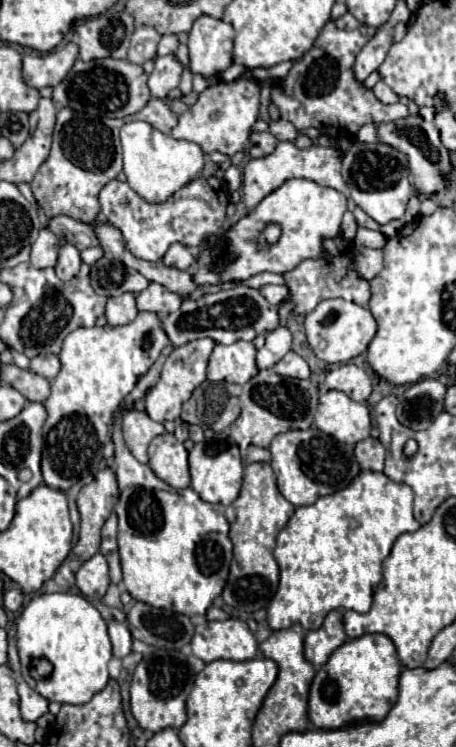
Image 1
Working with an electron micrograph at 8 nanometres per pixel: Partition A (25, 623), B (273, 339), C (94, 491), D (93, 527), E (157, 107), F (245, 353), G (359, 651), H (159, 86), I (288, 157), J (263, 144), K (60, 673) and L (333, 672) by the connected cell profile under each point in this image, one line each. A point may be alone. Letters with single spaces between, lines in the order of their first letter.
A K
B
C D
E
F
G L
H
I
J

